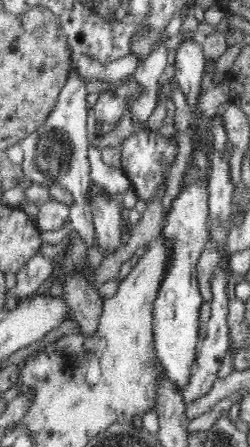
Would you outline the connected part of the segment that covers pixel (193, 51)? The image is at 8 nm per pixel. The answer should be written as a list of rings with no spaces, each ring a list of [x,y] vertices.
[[[195,37],[185,41],[176,50],[174,78],[177,79],[178,88],[191,108],[197,106],[201,96],[201,80],[205,74],[205,62],[201,45]]]

